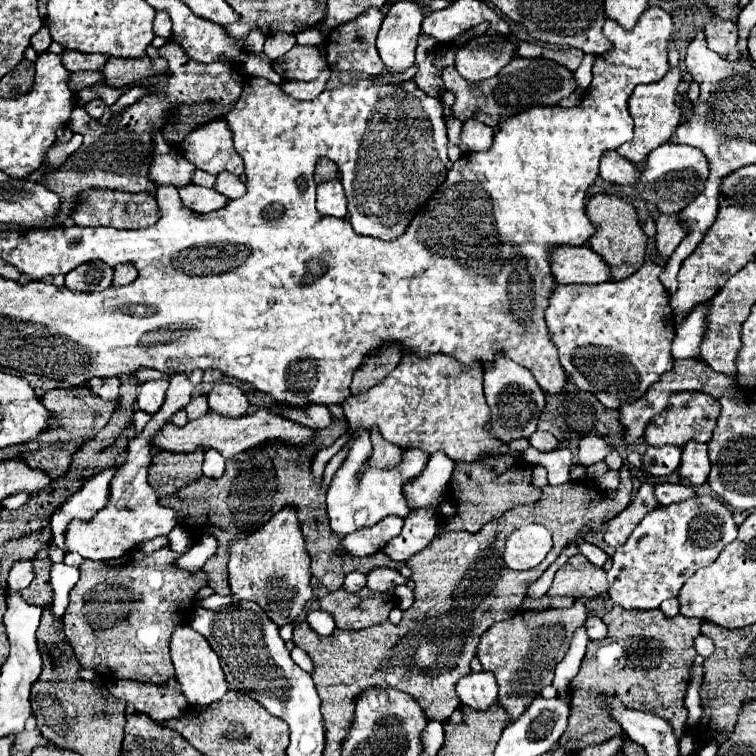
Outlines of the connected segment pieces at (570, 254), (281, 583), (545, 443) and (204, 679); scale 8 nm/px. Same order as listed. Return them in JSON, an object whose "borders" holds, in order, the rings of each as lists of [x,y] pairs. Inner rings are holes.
{"borders":[[[[554,246],[548,262],[558,284],[600,284],[610,280],[610,268],[588,246]]],[[[284,506],[280,512],[276,512],[264,526],[260,526],[256,532],[248,534],[246,538],[228,542],[228,572],[230,572],[230,588],[232,594],[236,594],[240,600],[252,600],[264,608],[270,620],[274,620],[278,626],[292,624],[298,614],[302,612],[304,604],[312,598],[312,584],[310,584],[310,554],[306,552],[306,542],[300,530],[298,514],[292,506]]],[[[536,430],[528,440],[530,440],[530,446],[534,446],[534,448],[540,450],[540,452],[550,452],[550,450],[558,448],[558,440],[556,440],[550,432]]],[[[188,624],[176,626],[176,630],[172,634],[170,650],[172,650],[174,668],[176,668],[176,682],[180,684],[182,692],[190,704],[206,706],[206,704],[218,702],[228,692],[228,682],[224,678],[224,672],[222,672],[222,666],[220,666],[216,652],[212,652],[208,640],[204,640],[204,636],[200,636]]]]}

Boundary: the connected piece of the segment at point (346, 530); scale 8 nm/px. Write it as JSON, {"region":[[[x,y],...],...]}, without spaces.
{"region":[[[356,428],[348,440],[348,454],[342,462],[342,466],[336,470],[336,474],[332,476],[328,494],[326,494],[326,504],[328,504],[328,520],[330,520],[330,528],[336,534],[350,534],[358,528],[366,528],[376,524],[378,520],[394,514],[394,516],[408,516],[410,508],[402,496],[402,486],[414,478],[416,474],[422,472],[422,468],[428,462],[428,454],[414,448],[414,450],[404,450],[402,452],[402,460],[392,466],[392,468],[372,468],[368,464],[370,456],[372,456],[372,442],[370,442],[370,434],[366,428]]]}

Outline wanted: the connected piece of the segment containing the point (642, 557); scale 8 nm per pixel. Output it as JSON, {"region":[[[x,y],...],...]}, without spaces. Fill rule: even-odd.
{"region":[[[694,496],[690,500],[674,502],[668,506],[658,506],[650,514],[644,516],[644,520],[634,528],[630,538],[616,548],[612,560],[612,568],[608,570],[608,582],[610,590],[608,596],[614,604],[628,608],[628,610],[650,610],[658,608],[662,600],[676,598],[682,584],[700,568],[712,564],[722,548],[736,540],[736,524],[732,520],[732,512],[728,510],[726,504],[722,504],[714,496]]]}

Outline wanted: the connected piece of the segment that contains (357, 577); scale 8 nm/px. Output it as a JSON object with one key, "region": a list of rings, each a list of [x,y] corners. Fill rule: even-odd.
{"region":[[[352,572],[344,578],[344,584],[342,584],[342,590],[346,592],[358,592],[362,586],[366,584],[366,576],[360,574],[360,572]]]}

